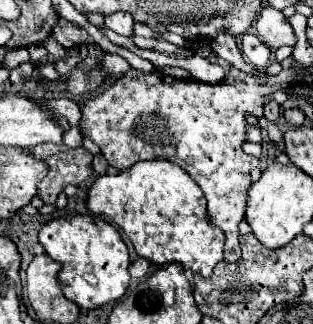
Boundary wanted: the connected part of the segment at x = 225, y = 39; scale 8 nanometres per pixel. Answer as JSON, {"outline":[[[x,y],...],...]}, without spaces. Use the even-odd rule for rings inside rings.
{"outline":[[[221,30],[219,36],[211,42],[211,48],[213,48],[213,52],[215,52],[219,58],[227,60],[227,62],[233,64],[235,68],[255,76],[262,76],[261,71],[257,70],[256,67],[249,66],[249,64],[243,62],[243,56],[241,56],[241,52],[239,52],[239,48],[237,48],[237,38],[235,38],[233,34],[227,34],[225,30]]]}

